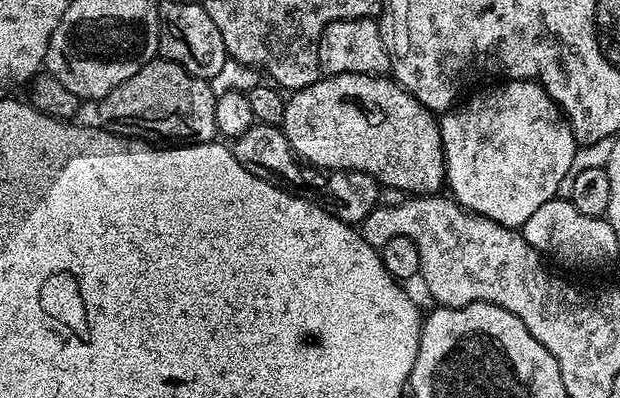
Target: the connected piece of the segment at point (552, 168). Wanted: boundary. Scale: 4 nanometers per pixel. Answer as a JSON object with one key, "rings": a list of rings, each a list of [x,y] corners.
{"rings":[[[509,79],[501,82],[499,85],[501,87],[496,87],[493,91],[480,91],[477,95],[470,96],[468,100],[465,98],[459,105],[449,107],[447,111],[439,116],[440,136],[442,137],[442,145],[444,146],[446,187],[447,190],[452,190],[449,191],[451,198],[455,199],[461,207],[467,208],[468,211],[474,211],[477,215],[498,221],[504,227],[520,229],[523,228],[526,221],[530,221],[531,215],[534,214],[538,208],[542,205],[546,205],[546,201],[557,198],[556,190],[561,183],[562,177],[566,177],[566,173],[570,169],[570,163],[574,159],[578,144],[564,112],[557,107],[556,102],[549,97],[546,93],[546,89],[540,86],[539,83],[531,79]]]}

